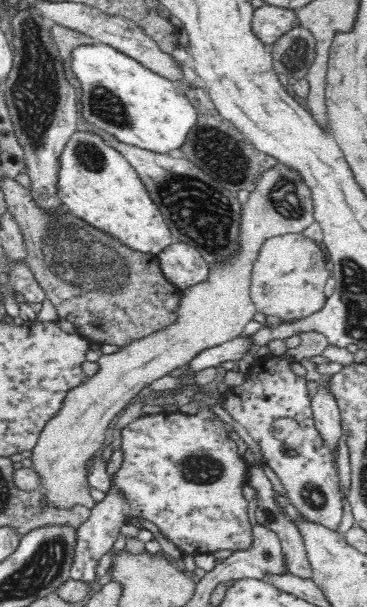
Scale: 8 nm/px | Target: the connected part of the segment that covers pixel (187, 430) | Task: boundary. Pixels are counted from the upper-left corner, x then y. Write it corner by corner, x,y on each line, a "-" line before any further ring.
200,408
199,412
194,415
183,414
181,412
161,412
155,415
140,416
121,431
123,462
119,464
119,470
115,472
115,476
111,476
110,491
106,493
106,496
103,496
101,502
95,503
94,508
91,509
90,517
83,522
83,524
78,526
77,550
75,550
75,562
71,568
71,578
87,583
96,580
97,564
99,564
101,556
111,551
111,548
115,546
116,536
119,536
119,531
123,528
123,524
127,524
127,516
129,516
129,518
139,518
139,520
149,520
149,522
153,522
160,532
173,542
184,555
213,554
221,549
243,551
247,550
247,548
251,548
253,531
251,524
249,524
247,520
248,503
247,500
245,500
245,496
243,496
243,486
248,484
251,465
244,457
239,456
237,443
229,437
227,424
223,422
223,420
220,420
215,412
212,412
209,408

